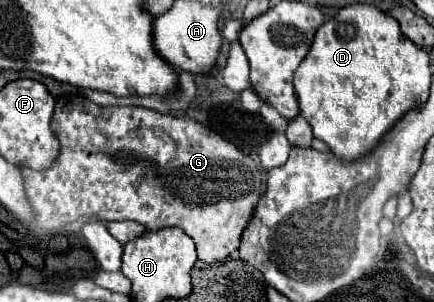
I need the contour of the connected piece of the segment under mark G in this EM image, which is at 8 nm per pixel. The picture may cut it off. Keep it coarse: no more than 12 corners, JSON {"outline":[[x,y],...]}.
{"outline":[[56,100],[32,226],[178,226],[206,264],[262,190],[188,116]]}

